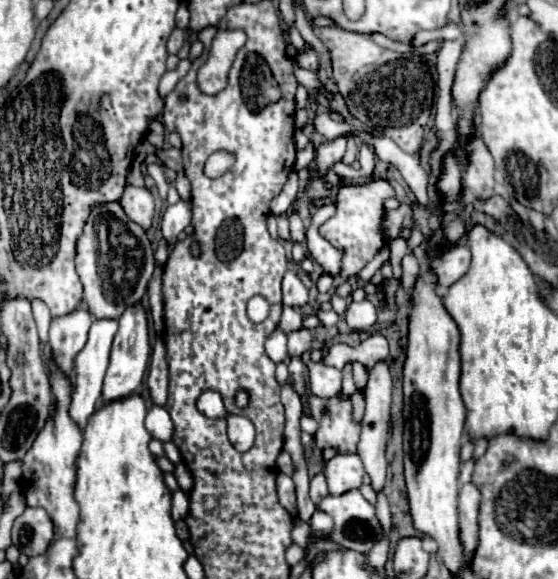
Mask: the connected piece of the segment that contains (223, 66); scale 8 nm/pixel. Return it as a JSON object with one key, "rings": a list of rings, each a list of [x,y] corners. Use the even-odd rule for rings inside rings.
{"rings":[[[218,32],[216,34],[216,38],[212,42],[210,58],[198,70],[198,86],[202,92],[216,94],[226,86],[230,66],[236,58],[238,48],[242,48],[242,46],[244,46],[244,40],[242,40],[240,32]],[[232,38],[236,38],[236,40],[232,40]],[[226,42],[234,42],[234,46],[230,44],[230,48],[226,48]]]}

